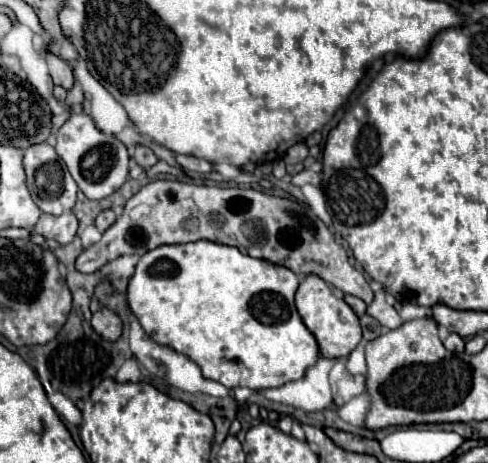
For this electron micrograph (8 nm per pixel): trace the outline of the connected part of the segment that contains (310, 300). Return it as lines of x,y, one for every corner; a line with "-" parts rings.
306,276
306,280
298,286
298,292
295,294
295,306
306,328
314,334
320,346
320,354
324,358
346,358
362,340
358,316
352,312
352,308
342,298
332,296
328,284
322,278

